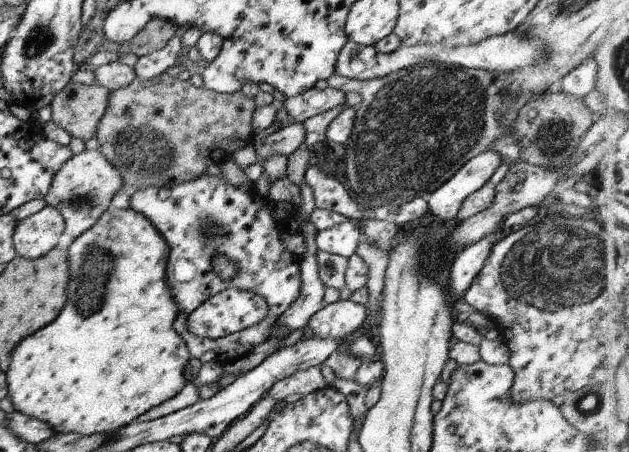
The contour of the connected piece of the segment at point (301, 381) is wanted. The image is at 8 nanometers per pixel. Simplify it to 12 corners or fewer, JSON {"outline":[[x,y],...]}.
{"outline":[[319,366],[276,381],[267,396],[277,403],[287,395],[325,388]]}

